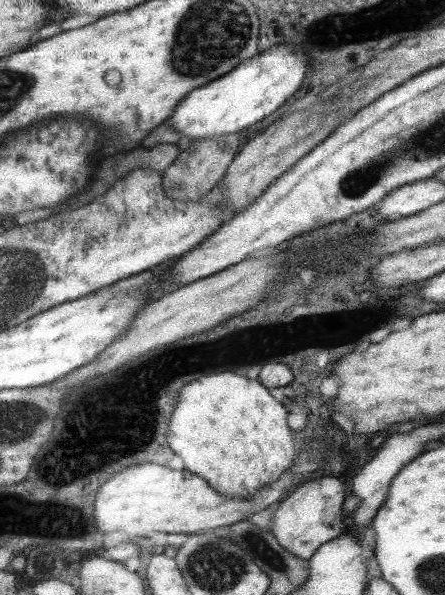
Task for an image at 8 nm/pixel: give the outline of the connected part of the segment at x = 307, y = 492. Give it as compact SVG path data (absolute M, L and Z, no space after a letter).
M321 477L303 483L281 499L274 511L269 532L273 533L277 543L286 549L286 552L308 561L321 544L343 533L342 502L344 486L336 478Z

